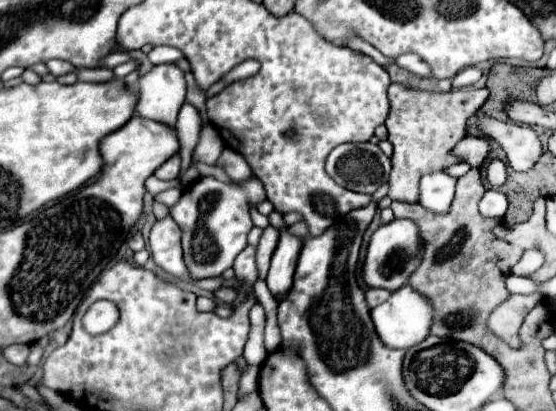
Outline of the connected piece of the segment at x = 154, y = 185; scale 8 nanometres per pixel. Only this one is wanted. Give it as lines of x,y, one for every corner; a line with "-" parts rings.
150,177
150,179
146,181
146,189
148,189
152,195
156,195
156,193
160,193
160,191
168,189
168,187
176,187
176,185
180,185
180,181
170,181
170,183
164,183
164,181
158,181
156,177

